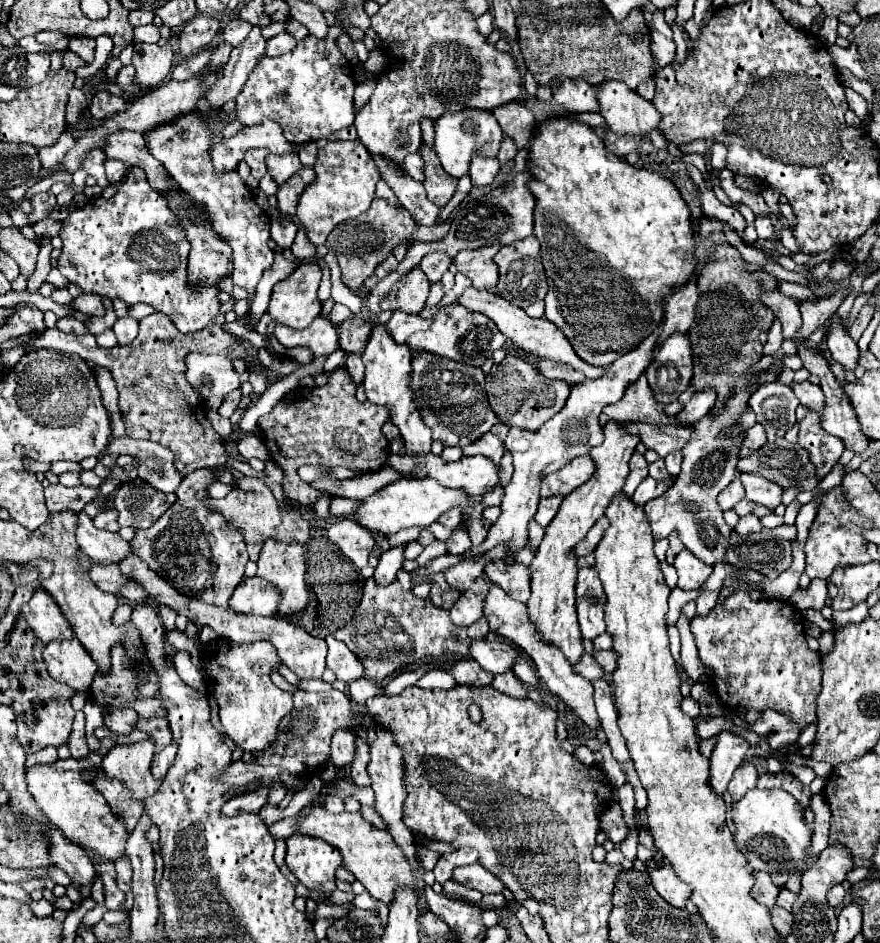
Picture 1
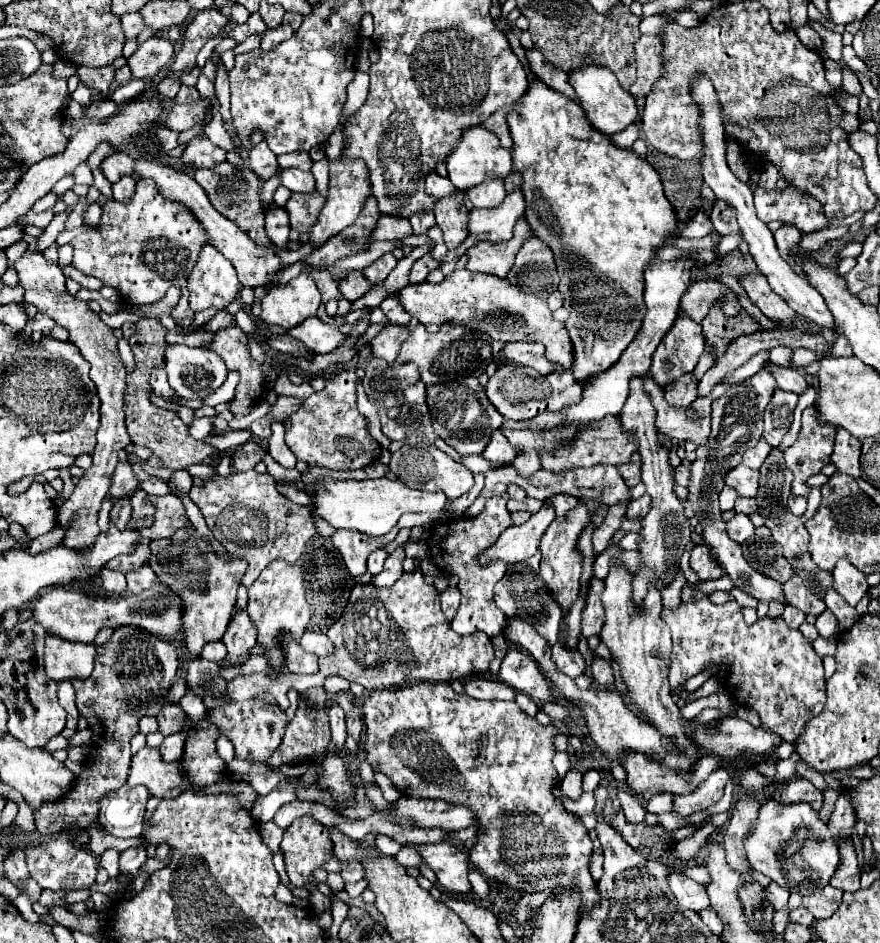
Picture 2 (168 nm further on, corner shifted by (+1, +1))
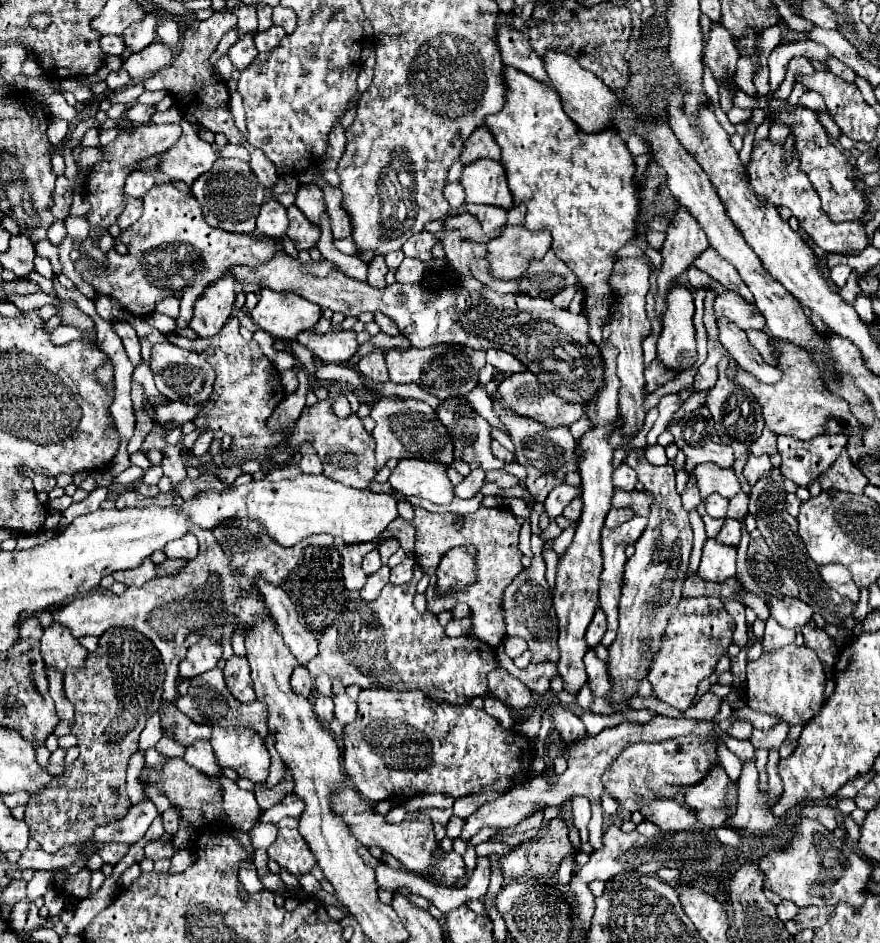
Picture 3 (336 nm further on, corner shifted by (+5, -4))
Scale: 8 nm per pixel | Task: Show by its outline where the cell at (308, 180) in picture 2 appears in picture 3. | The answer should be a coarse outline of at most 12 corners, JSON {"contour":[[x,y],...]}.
{"contour":[[314,183],[296,191],[298,207],[312,223],[326,211],[322,189]]}

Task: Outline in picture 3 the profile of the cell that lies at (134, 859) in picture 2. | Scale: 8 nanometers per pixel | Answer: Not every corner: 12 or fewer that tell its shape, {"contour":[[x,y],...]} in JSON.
{"contour":[[152,841],[144,847],[148,859],[172,857],[172,843]]}

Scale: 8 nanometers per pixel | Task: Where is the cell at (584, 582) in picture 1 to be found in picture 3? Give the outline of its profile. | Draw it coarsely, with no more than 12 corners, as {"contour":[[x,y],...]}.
{"contour":[[598,607],[586,629],[588,647],[598,645],[606,631],[606,615]]}

